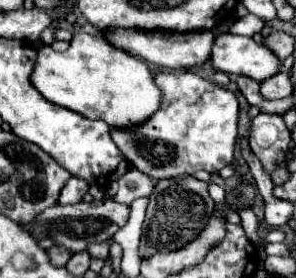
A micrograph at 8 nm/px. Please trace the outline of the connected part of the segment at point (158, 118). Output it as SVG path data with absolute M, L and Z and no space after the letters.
M189 70L157 72L155 84L163 94L163 102L147 122L127 130L109 128L123 156L153 180L187 176L199 170L217 172L229 166L237 138L237 98L229 90Z

